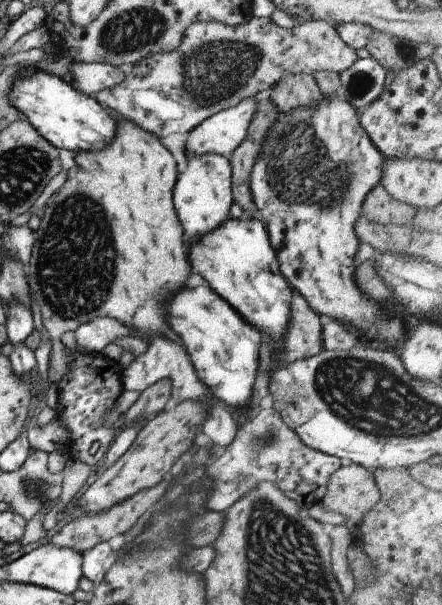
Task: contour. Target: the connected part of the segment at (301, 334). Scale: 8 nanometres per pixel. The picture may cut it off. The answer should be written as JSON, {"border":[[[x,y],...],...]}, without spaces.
{"border":[[[300,293],[292,295],[290,312],[290,326],[284,335],[281,360],[278,360],[280,364],[316,357],[323,349],[320,314],[310,308]]]}

